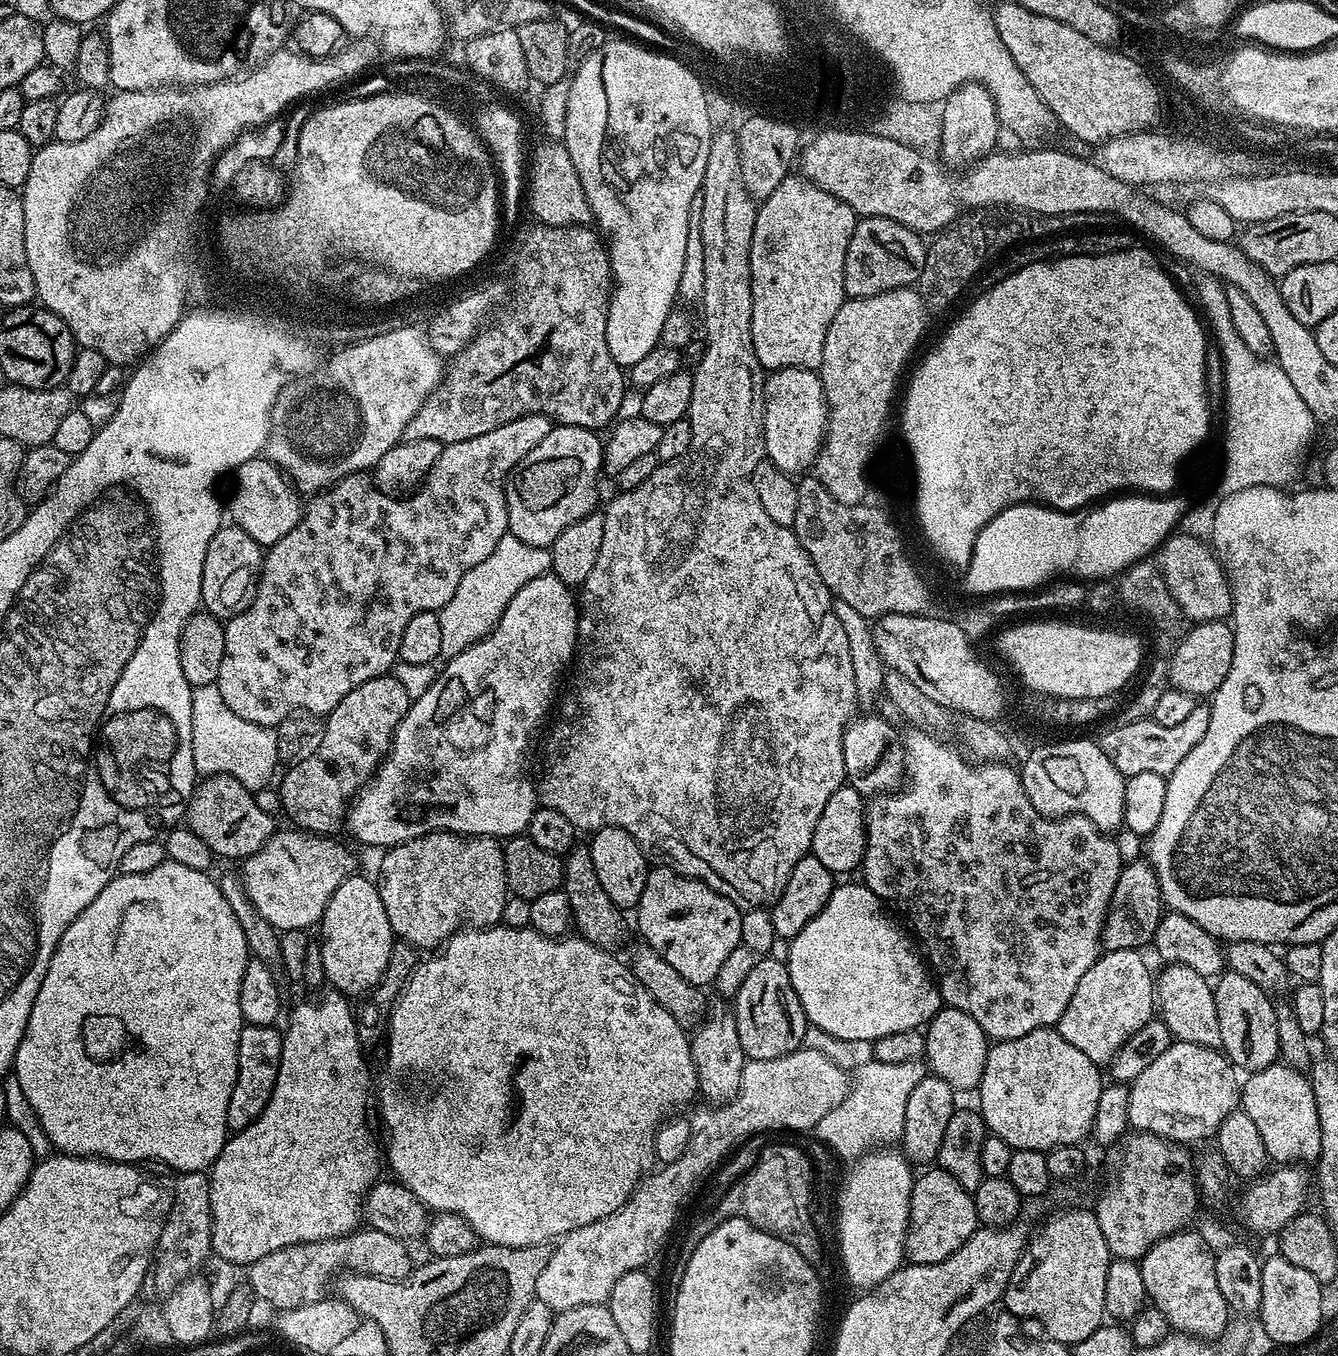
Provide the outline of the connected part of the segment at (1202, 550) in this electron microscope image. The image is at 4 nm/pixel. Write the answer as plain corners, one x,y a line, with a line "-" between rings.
1176,532
1161,544
1157,555
1158,570
1167,592
1187,621
1205,624
1208,621
1225,621
1231,617
1232,592
1228,580
1215,553
1206,544
1204,546
1190,534

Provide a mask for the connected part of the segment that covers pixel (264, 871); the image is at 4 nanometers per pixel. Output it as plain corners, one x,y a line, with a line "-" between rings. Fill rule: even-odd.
291,830
292,832
277,831
271,840
264,843
264,847
255,856
243,861
244,876
242,875
242,887
258,913
262,914
266,921
280,934
290,930
308,930
319,925
324,919
324,911
338,886
347,880
349,876
357,875
356,860
348,856
344,848
335,848
329,837
324,834
313,834
303,830

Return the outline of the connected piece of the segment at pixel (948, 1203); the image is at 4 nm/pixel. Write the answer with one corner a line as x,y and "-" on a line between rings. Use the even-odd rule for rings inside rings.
939,1166
915,1177
908,1219
906,1256
913,1264
937,1264
958,1250
978,1231
976,1201
956,1178

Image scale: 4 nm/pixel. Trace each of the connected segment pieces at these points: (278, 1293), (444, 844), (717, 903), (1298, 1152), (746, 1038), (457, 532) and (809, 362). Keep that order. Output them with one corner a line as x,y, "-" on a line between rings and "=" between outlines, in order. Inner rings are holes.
371,1226
357,1230
343,1237
335,1245
336,1252
328,1256
329,1241
319,1240
309,1244
296,1244
293,1248
279,1248
277,1252
266,1254
247,1269
246,1282
252,1287
257,1301
265,1300
272,1308
287,1310
313,1304
325,1295
324,1287
332,1276
332,1268
348,1267
353,1273
362,1276
376,1276
380,1280
403,1280
413,1271
409,1245
396,1240
390,1234
382,1234
=
433,831
427,836
387,849
383,856
378,887
396,940
405,940
417,950
439,949
465,926
484,930
500,924
502,906
510,893
504,869
504,849
495,839
463,838
448,831
=
656,866
649,871
646,886
642,890
642,898
634,909
636,924
644,935
643,943
662,958
666,958
666,962
670,962
670,966
674,966
674,970
678,970
678,974
686,978
686,982
697,986
711,985
722,967
723,960
730,955
730,950
741,947
740,914
741,909
737,908
734,902
730,902
725,896
719,896
701,880
693,880
691,876
681,876
679,872
668,866
=
1285,1062
1266,1066
1266,1070
1253,1072
1247,1079
1242,1084
1240,1104
1254,1126
1258,1126
1269,1161
1276,1166
1308,1166
1319,1160
1322,1134
1311,1079
=
772,958
757,959
754,970
742,982
742,990
734,998
734,1015
738,1026
738,1042
742,1042
742,1050
748,1060
774,1060
796,1051
804,1044
804,1035
810,1027
802,1004
798,1002
798,994
790,982
787,963
783,959
768,960
=
523,416
506,426
498,426
498,430
490,430
490,434
478,434
478,438
470,438
466,442
443,445
438,462
434,462
428,472
428,479
419,491
407,498
382,494
364,474
348,476
339,484
332,485
327,492
317,495
313,499
316,501
303,511
300,525
267,549
258,573
256,597
254,592
247,607
227,621
222,670
215,682
226,706
230,706
238,718
259,724
262,728
272,728
291,712
312,712
324,718
334,710
334,706
338,706
338,702
342,702
342,698
346,698
346,694
350,694
350,690
370,678
385,675
397,663
402,630
406,630
410,618
414,618
414,614
444,608
446,602
454,598
458,582
462,582
464,575
478,566
478,562
486,559
506,535
506,481
522,458
526,458
528,451
550,434
553,426
553,421
547,416
-
310,570
324,570
324,580
318,576
320,586
314,586
314,594
316,588
320,592
320,602
292,606
292,576
298,578
300,574
302,578
304,574
308,576
-
326,606
338,606
338,624
352,626
352,632
338,636
344,636
346,640
352,638
352,652
346,652
342,658
326,658
326,652
316,652
316,640
312,636
318,634
318,622
322,622
320,616
330,616
322,612
330,610
=
789,174
778,190
757,207
756,229
748,246
748,273
752,276
752,341
761,368
819,369
822,346
826,346
826,330
830,330
834,314
838,314
846,299
844,263
857,219
856,211
846,206
846,202
796,174

